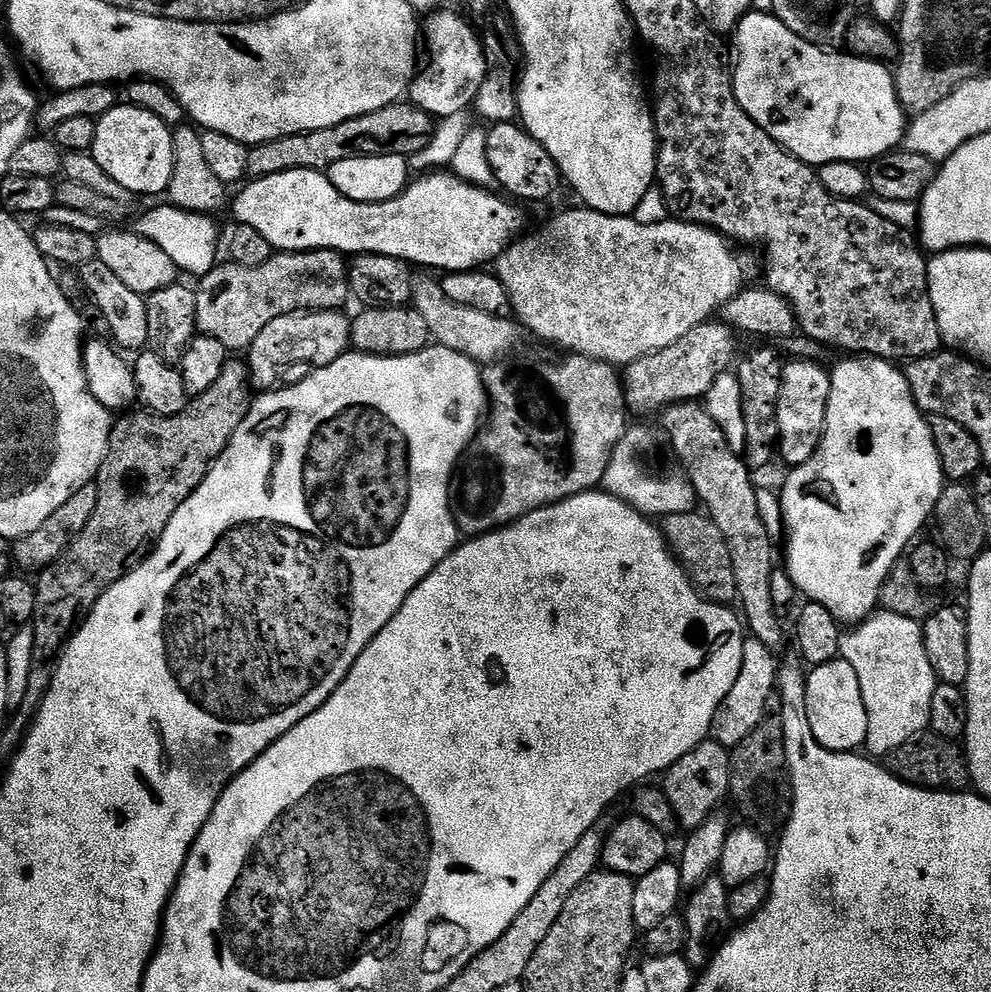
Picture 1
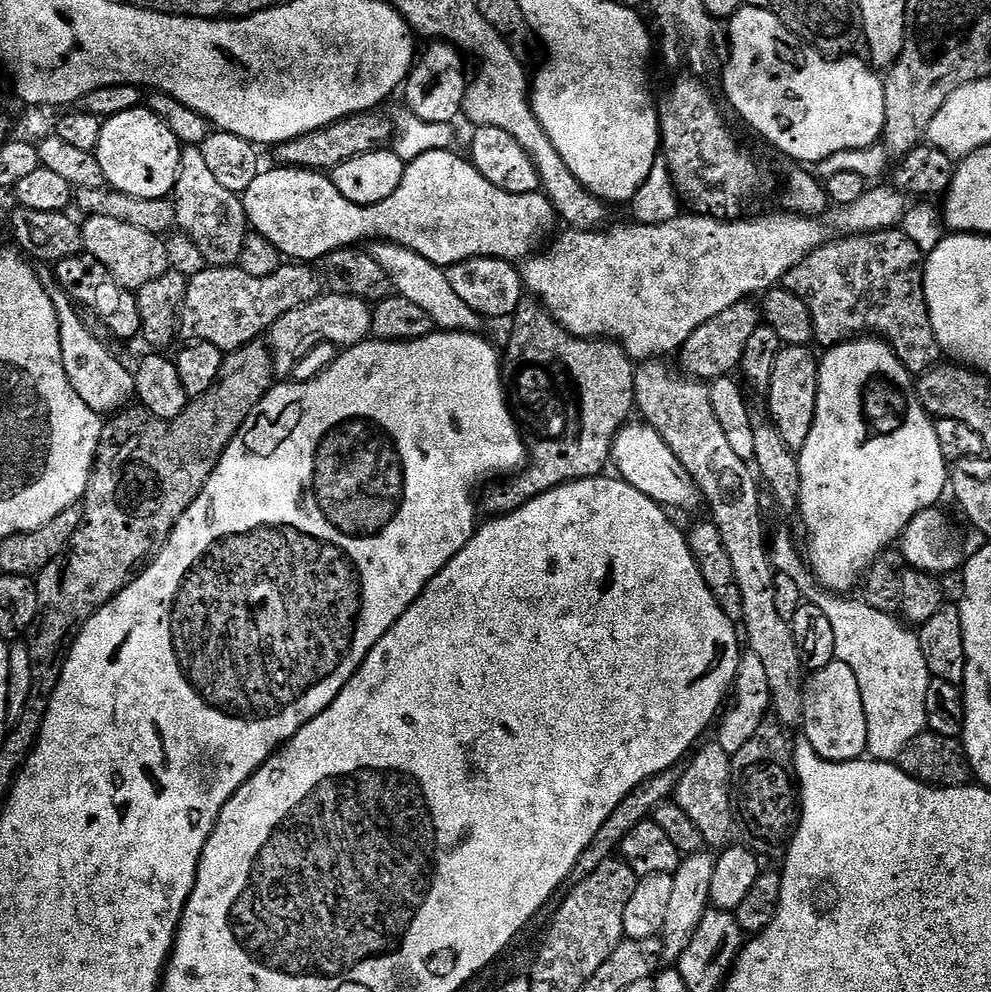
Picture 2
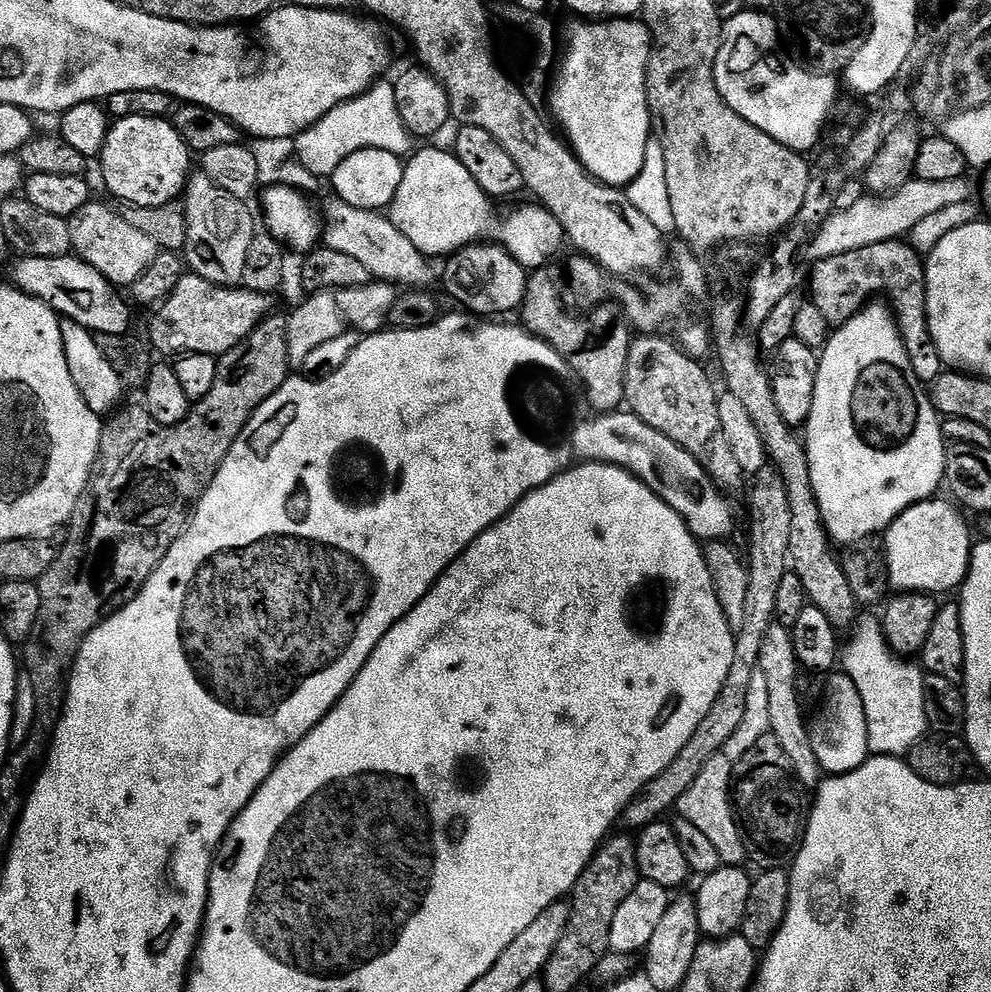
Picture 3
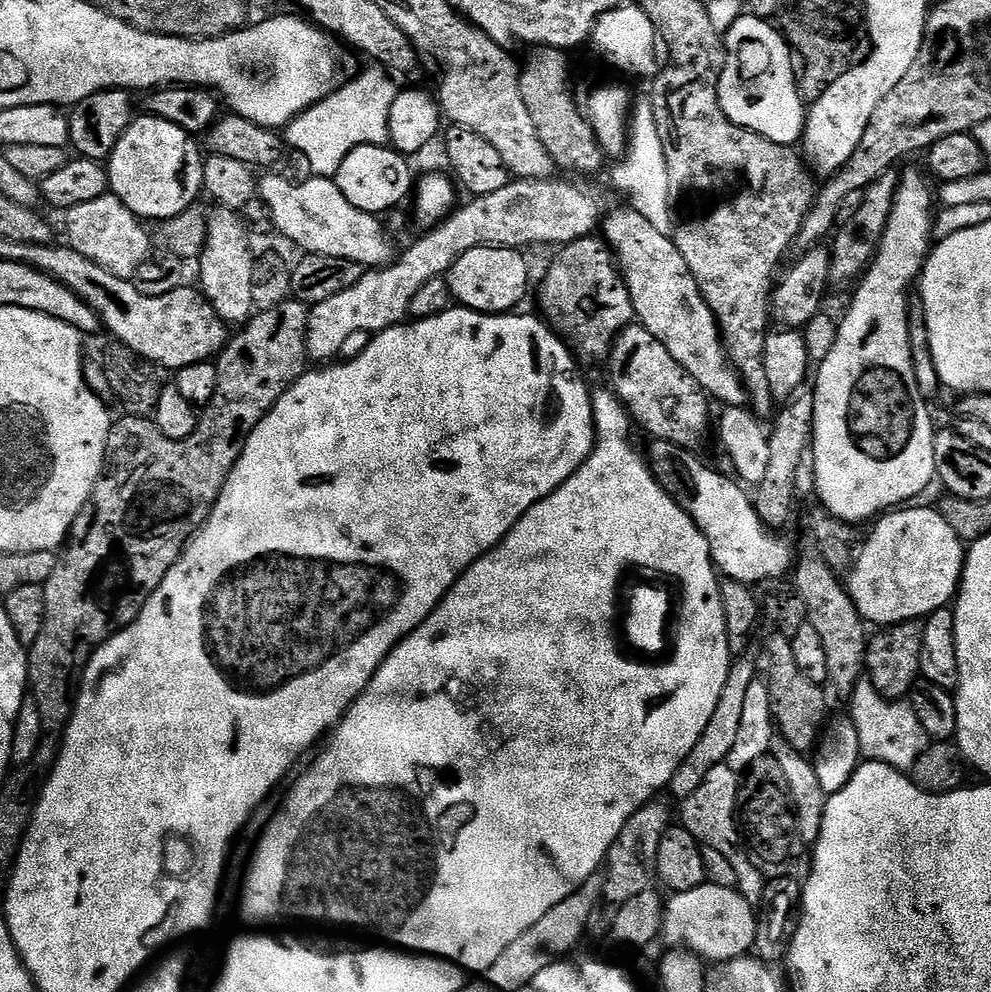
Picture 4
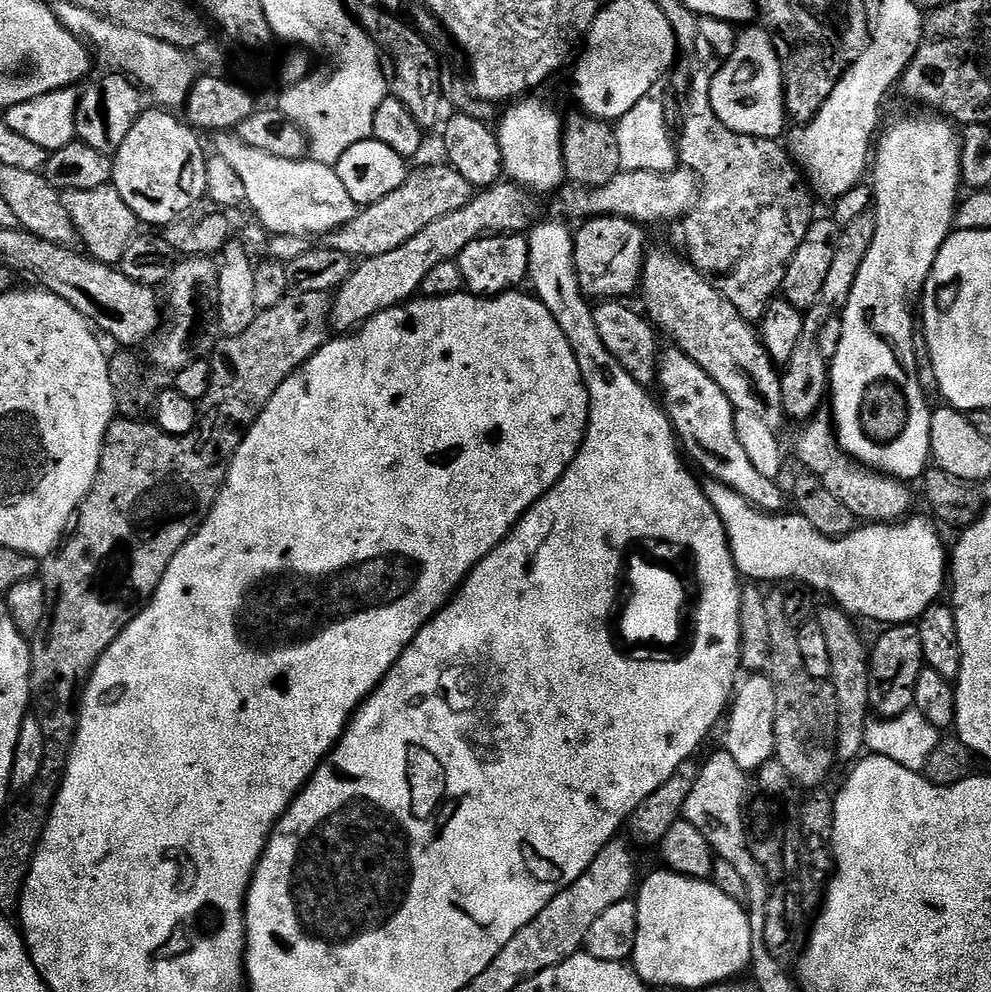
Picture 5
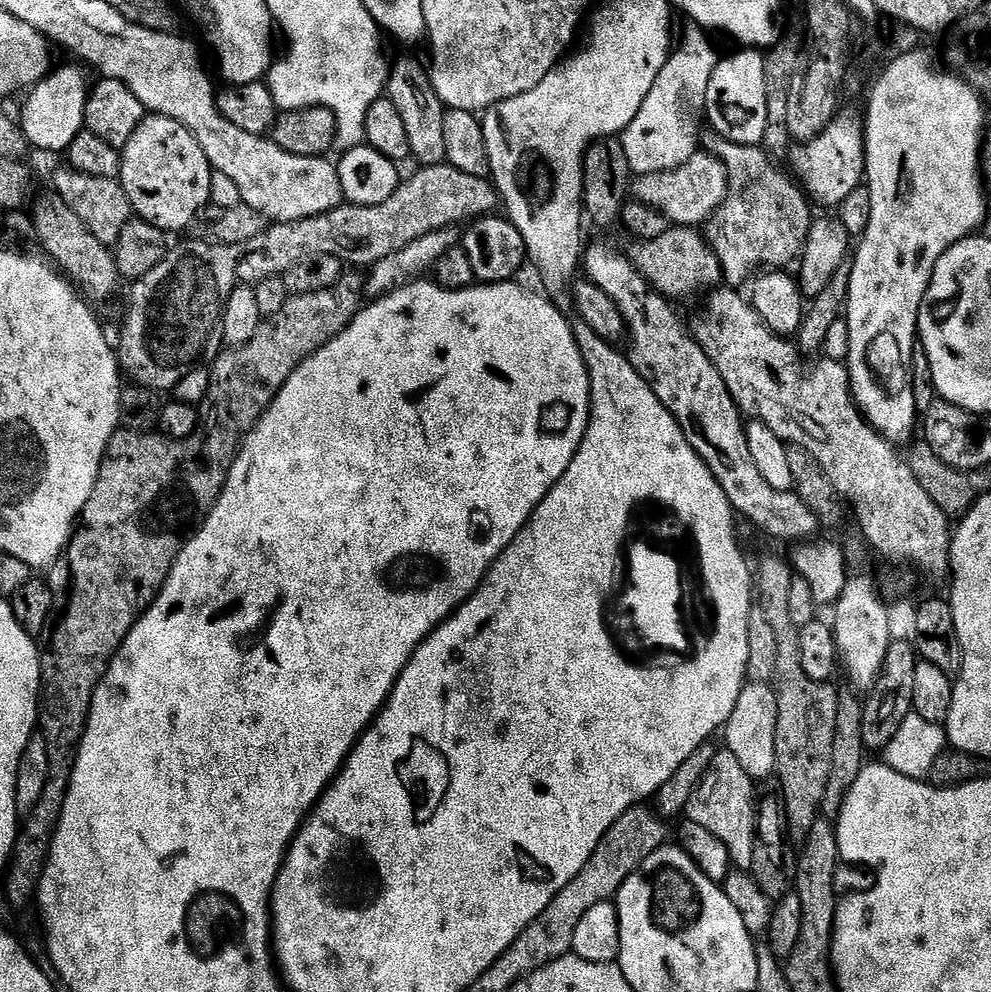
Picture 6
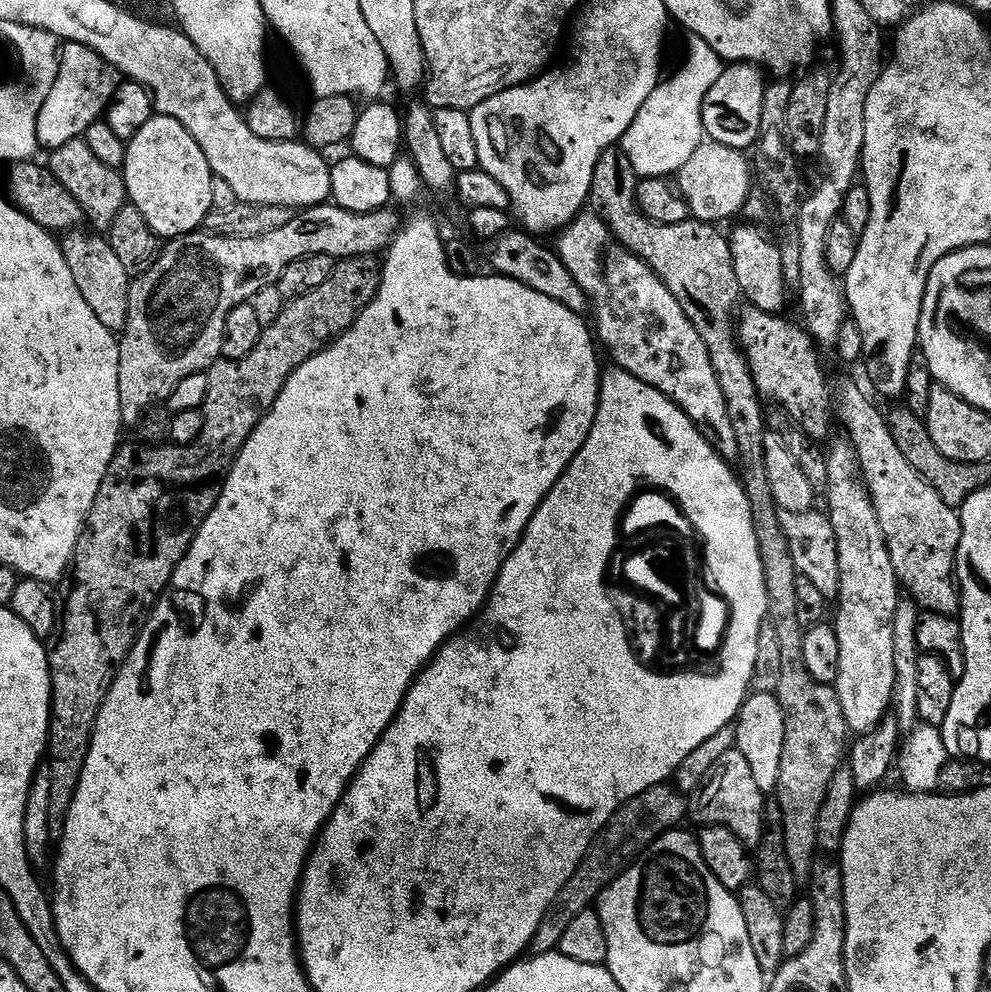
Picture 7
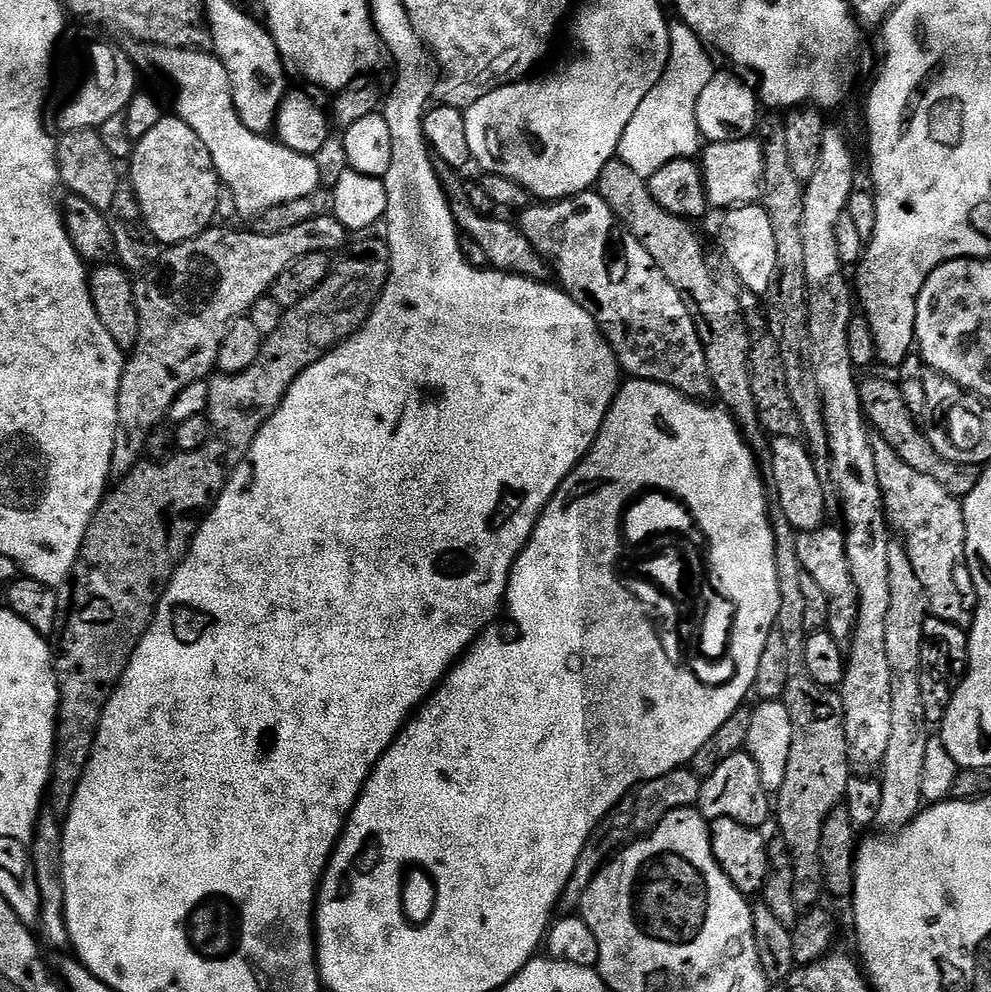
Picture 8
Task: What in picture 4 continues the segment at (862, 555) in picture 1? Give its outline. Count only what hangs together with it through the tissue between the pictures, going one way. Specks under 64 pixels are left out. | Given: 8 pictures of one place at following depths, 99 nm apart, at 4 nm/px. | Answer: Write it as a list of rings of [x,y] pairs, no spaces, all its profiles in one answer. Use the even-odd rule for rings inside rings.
[[[904,172],[900,178],[900,189],[896,191],[896,201],[892,207],[892,213],[888,219],[888,225],[884,231],[884,237],[876,256],[868,266],[867,272],[855,285],[856,293],[852,296],[852,305],[848,308],[844,320],[838,324],[838,338],[834,342],[834,348],[830,354],[826,354],[824,360],[819,361],[814,372],[814,387],[816,398],[814,400],[814,426],[812,427],[812,442],[810,445],[810,460],[816,463],[816,492],[820,495],[819,503],[827,508],[832,515],[839,520],[857,522],[856,520],[868,520],[879,517],[885,510],[895,509],[897,506],[907,505],[915,496],[920,496],[928,488],[928,483],[936,476],[936,463],[934,462],[934,442],[938,431],[937,425],[932,425],[932,412],[928,409],[929,401],[918,390],[918,378],[912,361],[912,347],[910,346],[910,330],[908,329],[908,291],[913,291],[914,285],[919,281],[921,272],[924,271],[924,261],[928,259],[928,253],[934,244],[934,188],[924,181],[925,173]]]

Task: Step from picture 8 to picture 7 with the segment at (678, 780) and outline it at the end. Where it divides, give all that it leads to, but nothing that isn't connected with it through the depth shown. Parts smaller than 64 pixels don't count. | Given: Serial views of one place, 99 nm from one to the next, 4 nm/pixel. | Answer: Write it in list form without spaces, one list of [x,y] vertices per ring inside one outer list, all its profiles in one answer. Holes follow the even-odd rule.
[[[667,783],[654,786],[632,800],[627,800],[610,818],[603,834],[593,840],[578,870],[570,874],[566,886],[558,890],[558,898],[554,898],[542,922],[538,922],[538,930],[530,945],[531,951],[537,956],[557,951],[562,942],[562,934],[566,934],[570,922],[574,922],[578,914],[589,911],[599,901],[605,888],[611,886],[645,848],[649,848],[664,832],[679,829],[683,825],[680,823],[684,816],[686,820],[689,812],[690,804],[685,793],[677,792],[675,787]]]

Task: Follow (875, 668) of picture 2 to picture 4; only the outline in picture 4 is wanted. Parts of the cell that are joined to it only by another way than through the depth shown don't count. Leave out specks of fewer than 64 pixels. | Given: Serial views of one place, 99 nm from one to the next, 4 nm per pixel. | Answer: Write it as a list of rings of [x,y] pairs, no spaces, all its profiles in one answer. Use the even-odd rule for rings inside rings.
[[[861,679],[850,693],[852,712],[860,742],[860,755],[865,761],[889,764],[892,768],[912,770],[916,760],[930,743],[928,731],[922,726],[915,708],[900,698],[886,698],[871,679]]]

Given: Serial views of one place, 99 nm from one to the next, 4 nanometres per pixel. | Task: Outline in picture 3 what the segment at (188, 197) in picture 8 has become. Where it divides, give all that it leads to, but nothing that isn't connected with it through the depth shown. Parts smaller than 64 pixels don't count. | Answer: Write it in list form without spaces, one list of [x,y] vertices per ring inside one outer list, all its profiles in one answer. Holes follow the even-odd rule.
[[[126,118],[109,127],[106,146],[98,157],[104,167],[104,184],[128,206],[171,204],[183,193],[190,175],[190,153],[184,139],[167,119]]]

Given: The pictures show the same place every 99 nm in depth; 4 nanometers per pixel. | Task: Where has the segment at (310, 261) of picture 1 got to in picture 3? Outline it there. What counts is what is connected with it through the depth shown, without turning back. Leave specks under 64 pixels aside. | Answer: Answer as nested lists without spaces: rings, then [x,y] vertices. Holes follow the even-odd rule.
[[[186,274],[163,304],[153,311],[156,313],[148,324],[147,339],[157,353],[172,356],[168,358],[187,356],[189,352],[219,358],[247,340],[265,318],[273,315],[272,300],[266,292],[255,292],[243,286],[223,288],[220,284],[206,282],[201,276]]]

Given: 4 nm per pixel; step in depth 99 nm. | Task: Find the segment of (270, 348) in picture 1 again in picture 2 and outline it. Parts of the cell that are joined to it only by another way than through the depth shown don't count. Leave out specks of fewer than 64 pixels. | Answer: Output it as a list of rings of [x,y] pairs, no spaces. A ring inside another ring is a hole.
[[[322,294],[309,304],[290,310],[290,314],[282,314],[282,318],[278,318],[278,322],[268,329],[266,343],[272,350],[273,373],[277,377],[288,378],[315,348],[323,344],[340,344],[344,348],[352,348],[365,343],[372,335],[372,308],[369,301],[353,296]]]

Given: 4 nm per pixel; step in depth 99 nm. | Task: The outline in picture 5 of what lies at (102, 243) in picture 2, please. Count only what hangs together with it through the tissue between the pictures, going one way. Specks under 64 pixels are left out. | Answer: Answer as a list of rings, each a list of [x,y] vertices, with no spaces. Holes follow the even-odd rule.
[[[107,184],[98,186],[98,190],[66,190],[60,193],[60,198],[73,219],[79,243],[84,243],[83,251],[103,264],[119,265],[122,254],[126,254],[126,246],[138,235],[136,215],[122,202],[122,194]]]

